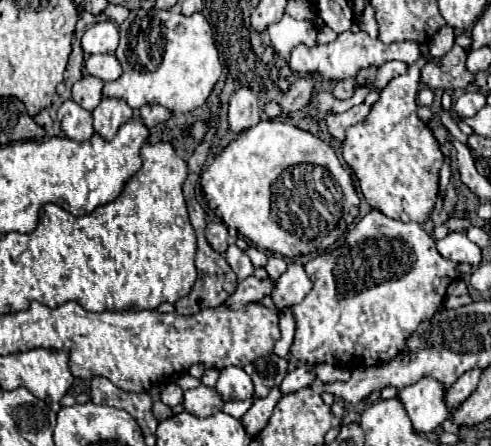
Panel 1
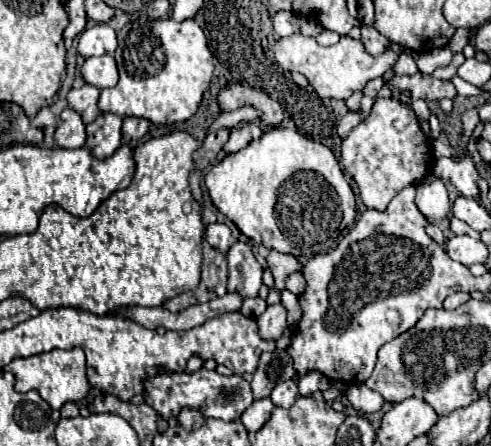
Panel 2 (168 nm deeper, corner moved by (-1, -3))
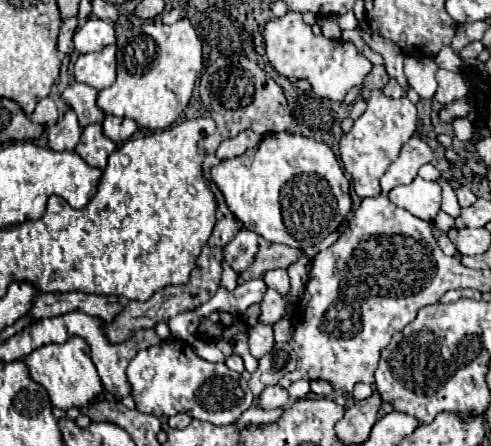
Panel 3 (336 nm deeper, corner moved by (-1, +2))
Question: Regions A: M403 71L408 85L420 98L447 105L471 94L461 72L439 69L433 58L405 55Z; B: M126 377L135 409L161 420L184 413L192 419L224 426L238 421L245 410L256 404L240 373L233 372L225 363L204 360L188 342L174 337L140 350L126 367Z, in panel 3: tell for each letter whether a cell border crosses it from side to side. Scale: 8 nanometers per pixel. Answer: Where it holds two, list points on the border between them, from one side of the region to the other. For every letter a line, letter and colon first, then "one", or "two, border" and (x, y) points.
A: two, border (439, 69), (434, 77), (436, 89), (433, 93), (433, 98)
B: one

